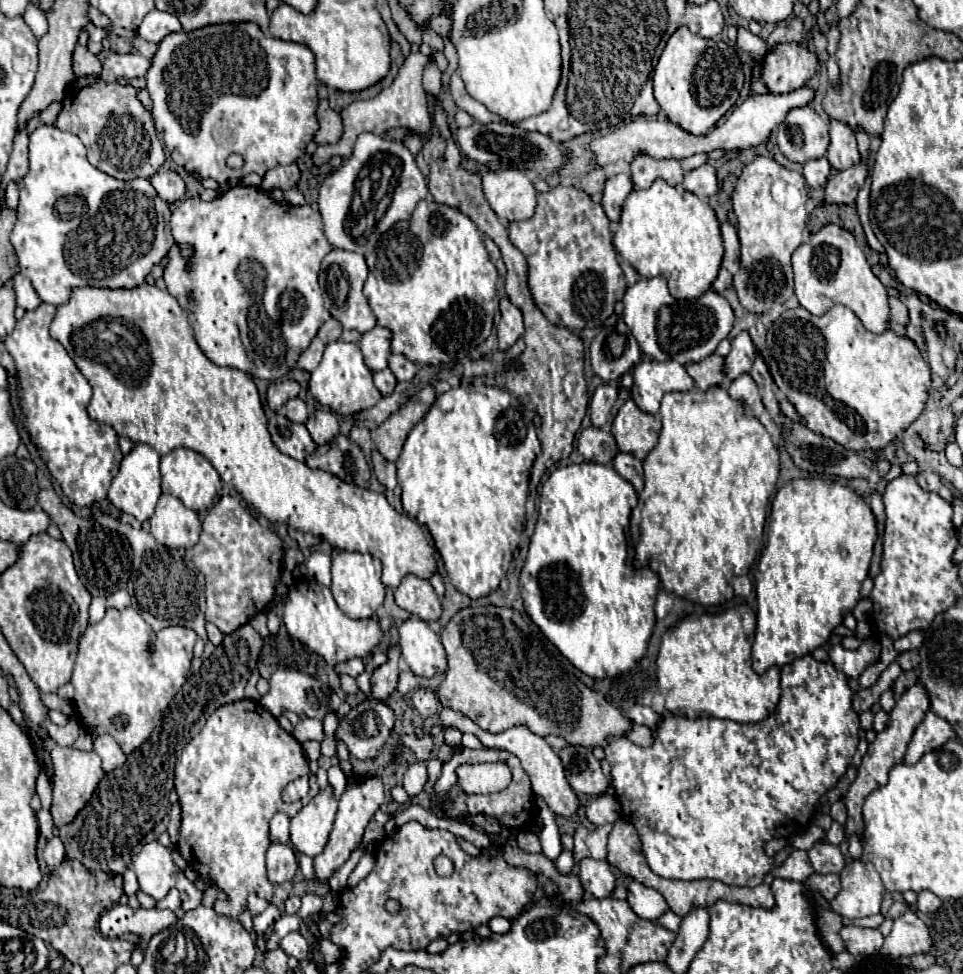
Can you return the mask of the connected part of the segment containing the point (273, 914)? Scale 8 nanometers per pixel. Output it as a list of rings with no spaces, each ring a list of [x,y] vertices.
[[[269,904],[268,907],[259,915],[253,918],[253,928],[256,933],[256,946],[258,950],[266,950],[266,942],[264,942],[264,934],[272,926],[275,921],[281,917],[278,908]]]

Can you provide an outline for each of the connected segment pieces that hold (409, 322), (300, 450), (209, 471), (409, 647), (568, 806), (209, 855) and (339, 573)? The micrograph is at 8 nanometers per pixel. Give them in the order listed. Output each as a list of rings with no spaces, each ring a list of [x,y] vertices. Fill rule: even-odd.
[[[420,200],[408,222],[398,222],[388,232],[384,232],[380,236],[374,254],[376,254],[376,258],[372,262],[370,262],[370,258],[366,260],[368,270],[374,276],[374,280],[366,280],[364,294],[370,302],[370,308],[376,316],[376,320],[378,320],[378,324],[392,330],[392,334],[394,334],[392,352],[394,354],[404,354],[408,360],[412,360],[416,364],[436,364],[436,366],[438,364],[452,364],[452,362],[458,362],[462,356],[468,356],[472,348],[480,346],[488,338],[488,334],[492,330],[492,324],[494,324],[494,312],[498,308],[498,292],[496,292],[498,272],[496,272],[496,266],[488,258],[488,252],[486,252],[486,246],[484,246],[484,236],[480,236],[478,226],[468,216],[464,216],[460,210],[456,210],[452,206],[446,206],[446,204],[438,204],[434,200]]]
[[[274,414],[268,420],[268,432],[276,448],[294,460],[304,460],[306,454],[310,454],[316,448],[316,444],[310,440],[306,426],[294,424],[282,414]]]
[[[176,448],[160,458],[160,472],[162,472],[162,490],[180,498],[184,506],[188,506],[194,512],[206,512],[212,508],[214,498],[220,490],[220,476],[202,454],[188,448]]]
[[[418,616],[408,618],[400,628],[400,652],[416,676],[432,678],[446,670],[446,654],[440,636]]]
[[[522,724],[512,726],[510,730],[502,732],[502,734],[488,734],[486,730],[484,730],[484,732],[478,730],[478,736],[480,736],[480,740],[484,742],[484,746],[488,746],[488,748],[498,748],[498,750],[508,750],[508,752],[512,752],[514,756],[520,758],[524,772],[530,776],[534,794],[542,796],[542,798],[548,802],[548,806],[550,806],[550,810],[552,810],[554,814],[558,814],[558,816],[572,816],[572,814],[576,812],[576,808],[578,808],[578,798],[576,798],[574,790],[570,788],[570,784],[568,784],[568,780],[566,780],[566,776],[564,776],[562,762],[560,762],[558,754],[550,748],[550,744],[548,744],[542,736],[530,732],[530,730],[528,730],[526,726],[522,726]]]
[[[240,700],[220,706],[206,720],[200,734],[194,736],[182,750],[174,770],[174,788],[178,792],[182,808],[178,850],[200,876],[210,878],[214,886],[224,890],[226,900],[214,904],[214,910],[218,914],[238,920],[238,914],[246,906],[246,898],[250,892],[264,892],[266,898],[272,896],[274,886],[268,882],[264,866],[264,854],[270,846],[268,822],[276,812],[284,812],[292,818],[304,806],[302,800],[292,804],[282,800],[282,790],[286,788],[286,784],[300,776],[312,778],[300,742],[296,742],[292,734],[282,730],[276,718],[268,710],[264,710],[264,706],[252,700]]]
[[[338,552],[332,558],[332,594],[340,610],[350,618],[370,618],[384,602],[384,584],[380,582],[380,560],[360,552]]]

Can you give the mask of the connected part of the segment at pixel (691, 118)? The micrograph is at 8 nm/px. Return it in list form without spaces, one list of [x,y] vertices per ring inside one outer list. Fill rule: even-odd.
[[[686,26],[676,30],[668,40],[656,68],[654,68],[654,96],[660,108],[666,112],[670,122],[676,122],[690,134],[706,134],[738,100],[740,90],[744,86],[742,64],[732,46],[722,40],[708,40],[692,34]]]

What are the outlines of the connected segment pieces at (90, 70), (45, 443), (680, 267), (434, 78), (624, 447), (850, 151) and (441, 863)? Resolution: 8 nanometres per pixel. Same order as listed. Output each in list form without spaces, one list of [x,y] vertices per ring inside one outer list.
[[[80,46],[74,50],[74,74],[76,76],[98,76],[102,70],[102,64],[96,56],[90,54],[86,46]]]
[[[40,304],[36,310],[26,312],[24,318],[16,322],[14,332],[4,344],[16,362],[22,386],[18,392],[20,406],[24,412],[24,426],[32,442],[70,502],[90,506],[106,498],[112,476],[118,472],[122,452],[118,448],[118,434],[114,428],[88,416],[86,406],[90,402],[92,388],[78,372],[64,346],[48,334],[54,312],[56,306],[52,304]]]
[[[664,180],[628,194],[622,206],[620,228],[614,234],[614,248],[642,278],[664,276],[676,300],[698,298],[708,292],[724,254],[720,222],[708,202]]]
[[[430,62],[424,70],[424,90],[432,92],[436,98],[440,94],[440,78],[442,78],[442,72],[438,70],[436,62]]]
[[[630,398],[618,410],[612,422],[612,434],[618,442],[620,452],[632,454],[644,460],[656,446],[660,432],[660,420],[652,414],[644,414]]]
[[[830,122],[830,146],[826,158],[834,170],[846,170],[860,162],[854,132],[842,122]]]
[[[443,855],[438,856],[434,861],[435,870],[438,875],[450,875],[452,874],[452,861]]]

